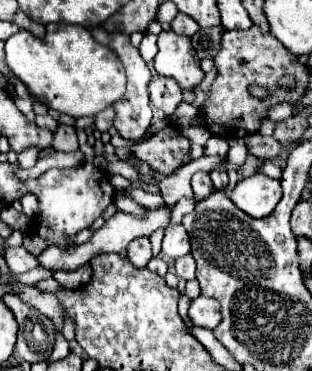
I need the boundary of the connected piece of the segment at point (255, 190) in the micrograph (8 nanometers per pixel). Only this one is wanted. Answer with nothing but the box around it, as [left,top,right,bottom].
[229,173,281,219]

